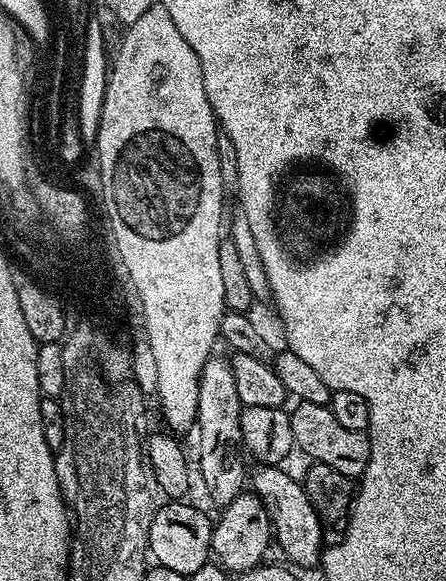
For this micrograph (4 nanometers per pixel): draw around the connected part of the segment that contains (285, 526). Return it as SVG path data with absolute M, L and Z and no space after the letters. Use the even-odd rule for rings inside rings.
M262 465L252 473L252 489L261 497L264 507L270 516L273 536L276 545L286 552L287 562L295 561L298 565L319 564L324 548L322 520L316 515L308 495L302 490L301 480L296 476L289 477L285 468L276 465Z

